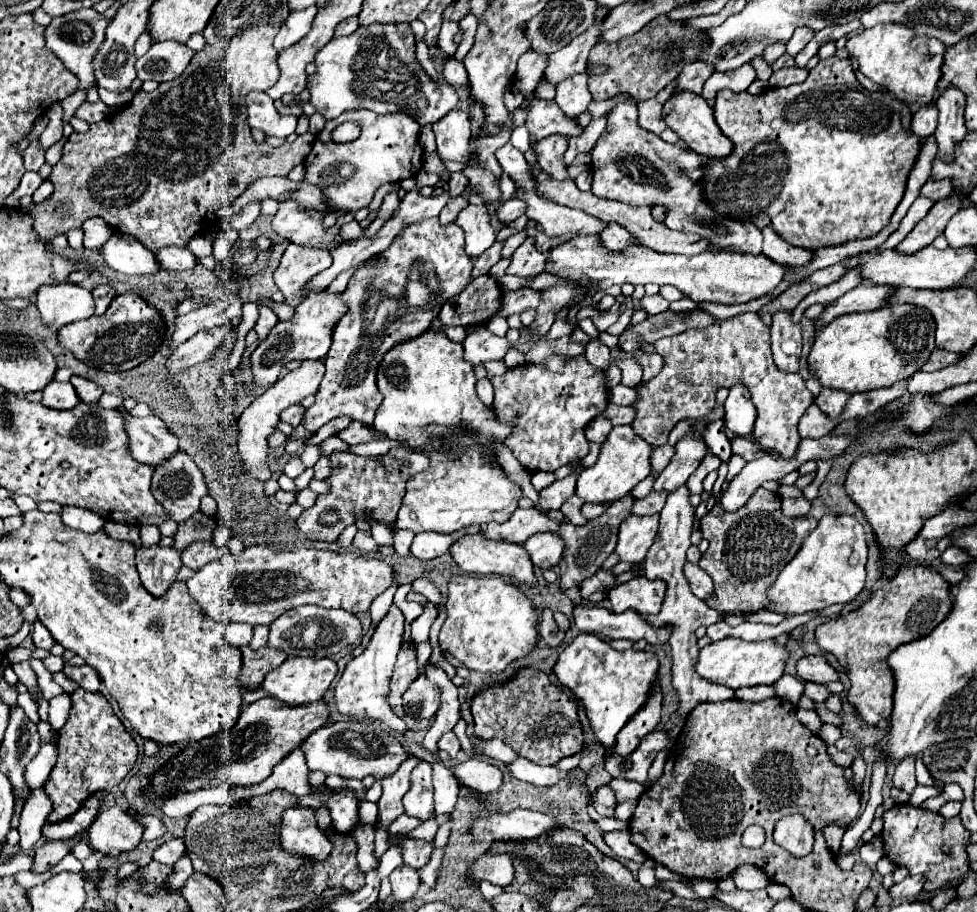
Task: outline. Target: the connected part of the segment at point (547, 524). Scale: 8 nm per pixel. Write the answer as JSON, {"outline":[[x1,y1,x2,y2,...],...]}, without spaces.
{"outline":[[535,508,529,510,515,510,507,522,489,522,483,528,483,536,489,540,505,540,523,544,525,538,537,532,557,532,559,524,545,518,545,514,537,512]]}

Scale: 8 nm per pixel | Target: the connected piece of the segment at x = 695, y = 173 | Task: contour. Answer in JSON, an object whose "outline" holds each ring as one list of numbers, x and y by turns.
{"outline":[[619,102,607,114,605,132,591,150,591,192,599,198,617,200,629,206,663,204,669,208,665,226,679,232,701,234,709,242,711,252,737,248,753,256,761,254,763,240,757,226,749,226,747,222,725,222,725,218,717,218,709,206,701,206,701,192,697,190,701,162,705,162,705,156,677,144,667,144,657,134,641,128,637,124,635,102]]}

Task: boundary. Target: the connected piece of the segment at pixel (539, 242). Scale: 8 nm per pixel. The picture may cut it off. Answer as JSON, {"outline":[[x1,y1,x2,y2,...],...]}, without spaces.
{"outline":[[538,232,535,236,535,246,537,246,537,250,543,252,545,255,551,248,558,246,559,244,567,241,575,236,559,236,555,238,549,238,543,234,543,232]]}

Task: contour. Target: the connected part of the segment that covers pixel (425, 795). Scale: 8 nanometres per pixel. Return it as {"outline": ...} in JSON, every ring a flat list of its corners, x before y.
{"outline":[[421,760,411,774,411,790,403,796,405,814,419,820,429,820,433,816,433,786,431,786,431,764]]}

